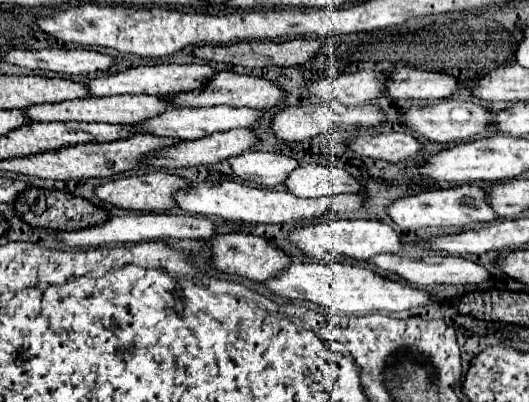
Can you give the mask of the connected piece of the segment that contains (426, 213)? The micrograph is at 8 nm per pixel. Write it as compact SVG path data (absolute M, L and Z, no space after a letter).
M460 185L460 187L450 187L450 189L432 189L432 191L422 191L416 195L400 197L390 203L386 209L388 217L404 231L414 231L420 227L464 227L464 225L480 225L480 223L490 223L498 215L490 205L486 205L486 193L478 185Z

